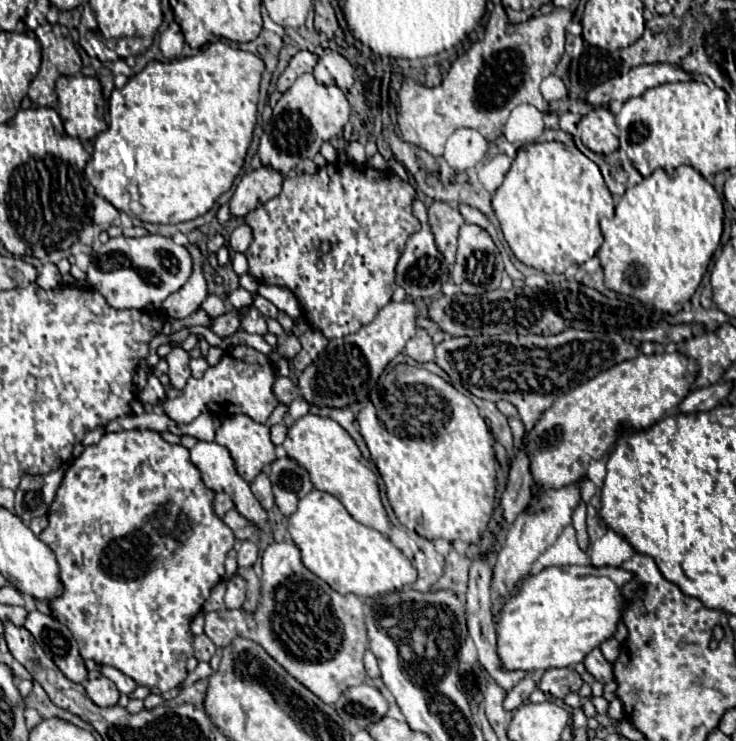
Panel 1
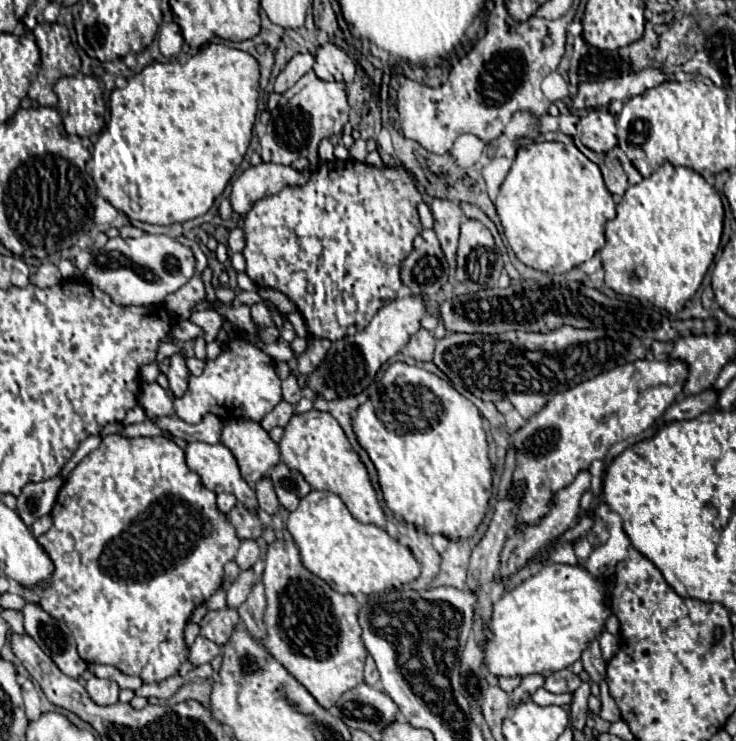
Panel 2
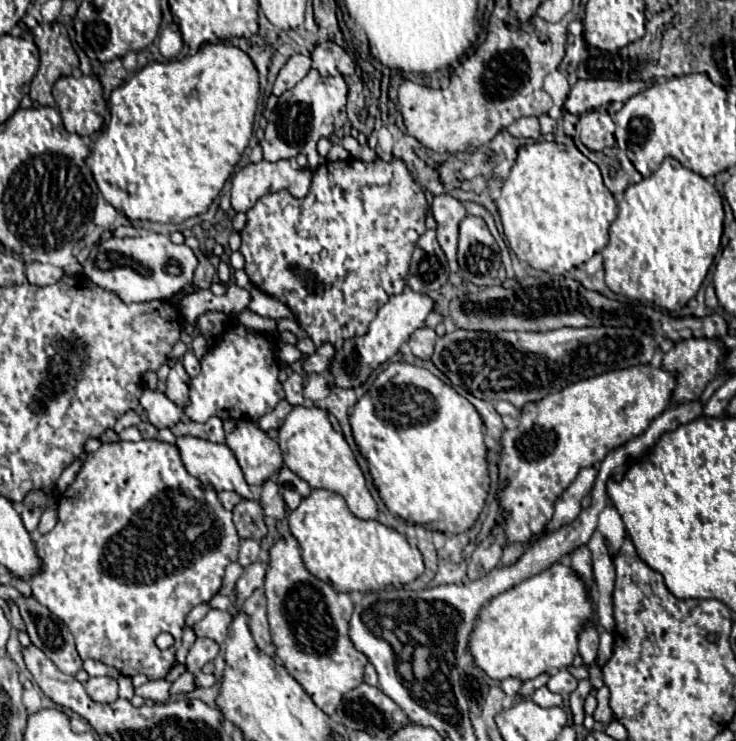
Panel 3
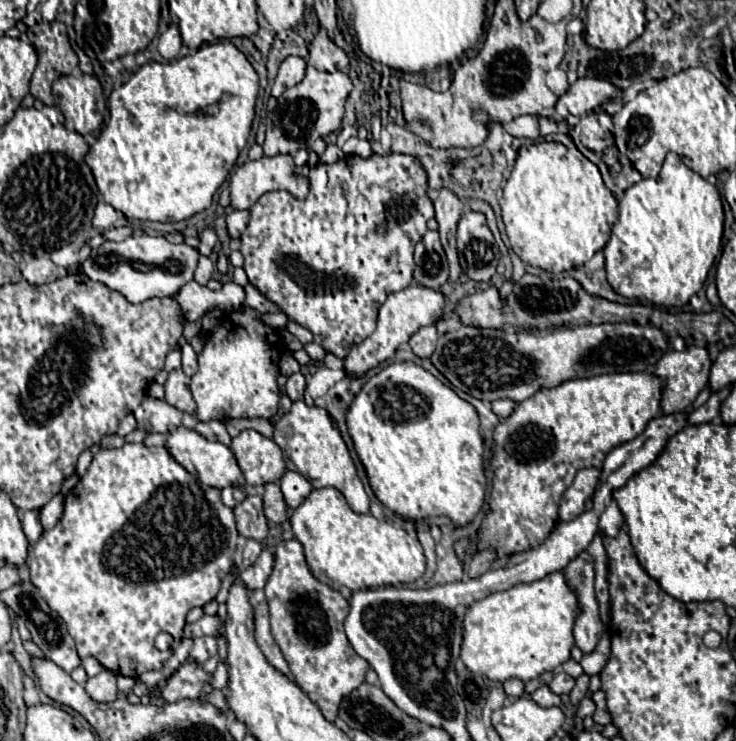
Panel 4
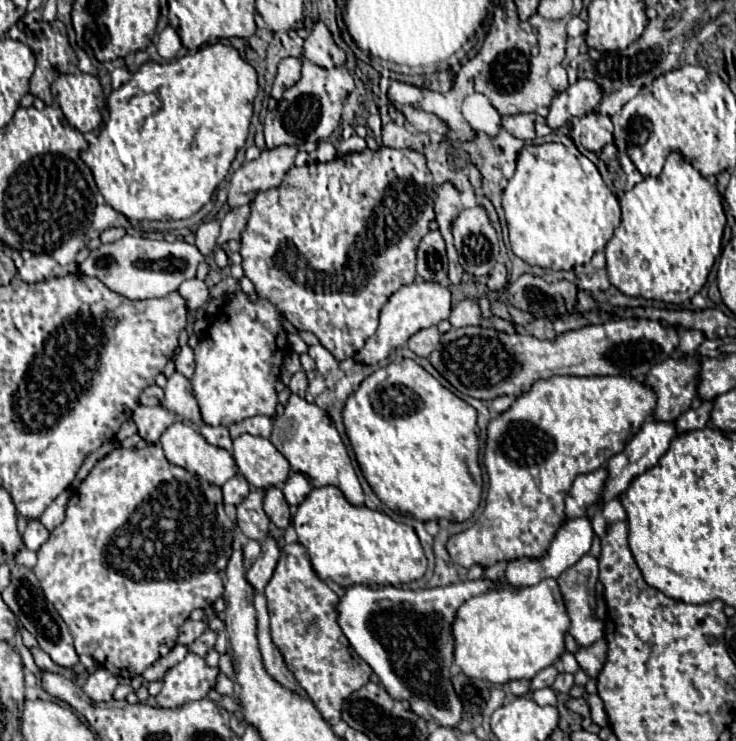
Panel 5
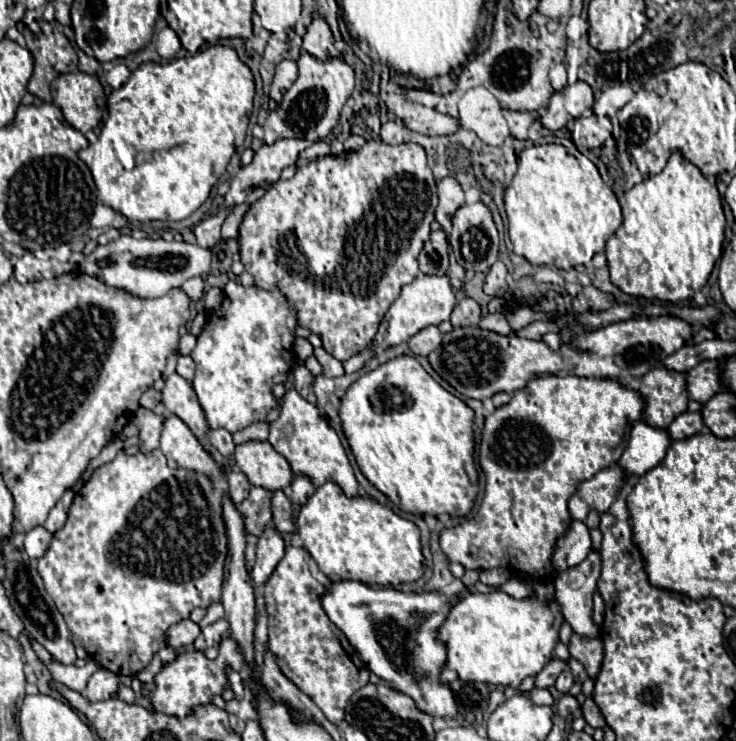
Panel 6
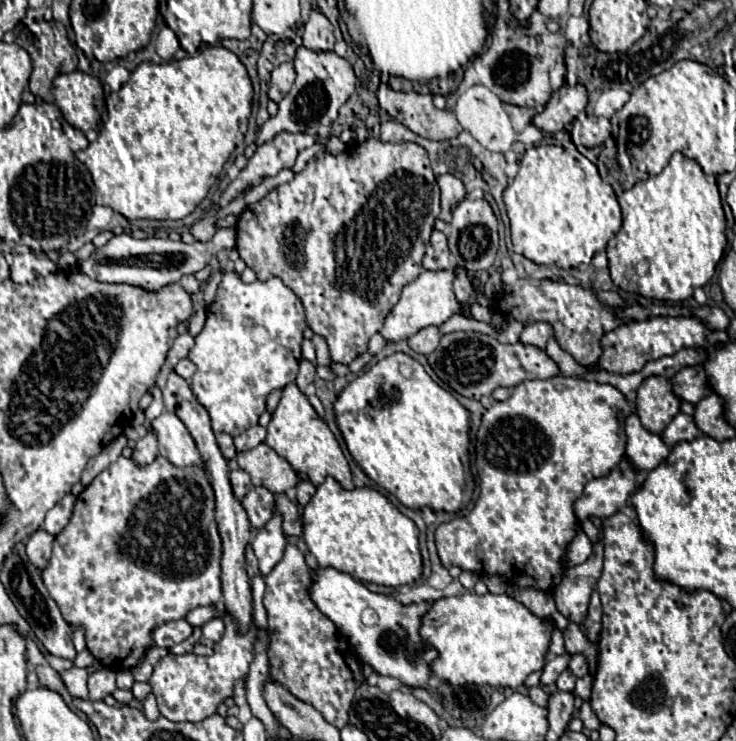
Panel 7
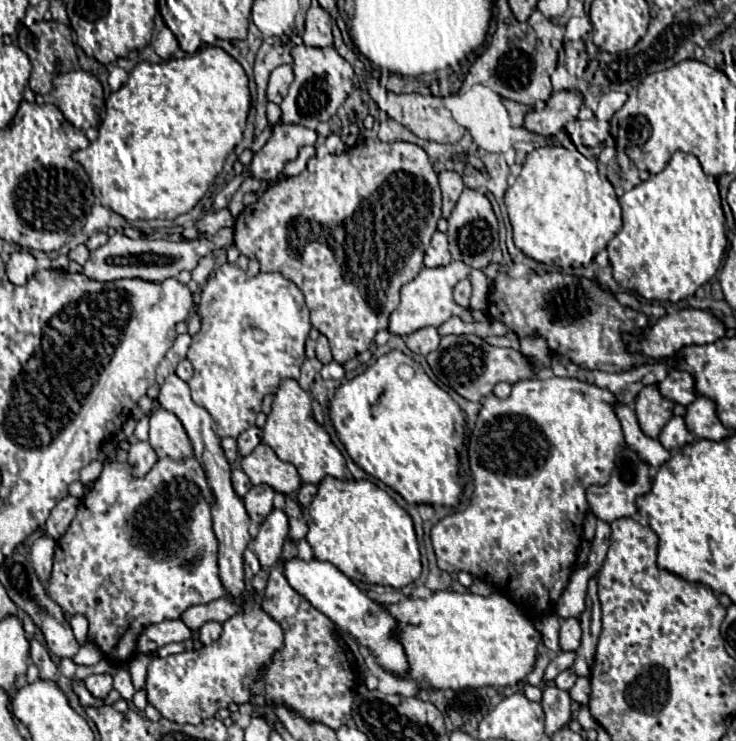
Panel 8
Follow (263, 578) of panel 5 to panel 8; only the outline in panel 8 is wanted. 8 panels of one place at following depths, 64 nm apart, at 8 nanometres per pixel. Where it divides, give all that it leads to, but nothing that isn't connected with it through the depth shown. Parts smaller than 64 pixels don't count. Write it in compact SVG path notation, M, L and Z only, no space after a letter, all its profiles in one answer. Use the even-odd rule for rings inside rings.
M272 510L264 524L260 524L258 536L252 540L252 550L264 570L272 568L282 554L284 540L288 538L288 518L282 510Z

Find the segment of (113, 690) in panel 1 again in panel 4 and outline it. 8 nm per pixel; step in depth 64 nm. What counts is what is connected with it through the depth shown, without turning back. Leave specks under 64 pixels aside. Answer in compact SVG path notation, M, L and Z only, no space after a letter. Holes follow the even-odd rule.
M104 670L102 674L94 676L94 678L88 678L88 682L84 684L88 696L96 702L112 702L116 700L118 696L118 690L116 690L116 674L114 672L108 672Z

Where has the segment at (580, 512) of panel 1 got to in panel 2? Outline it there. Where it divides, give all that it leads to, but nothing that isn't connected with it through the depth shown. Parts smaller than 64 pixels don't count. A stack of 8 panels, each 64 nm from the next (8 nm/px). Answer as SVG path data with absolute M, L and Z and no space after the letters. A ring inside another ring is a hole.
M582 537L574 543L574 551L580 562L582 562L582 560L586 560L586 558L588 558L591 554L592 550L593 546L586 537Z

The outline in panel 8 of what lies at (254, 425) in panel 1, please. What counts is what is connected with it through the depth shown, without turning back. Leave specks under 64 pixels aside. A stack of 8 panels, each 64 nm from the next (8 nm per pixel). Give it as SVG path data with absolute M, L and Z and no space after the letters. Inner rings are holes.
M260 444L248 456L242 456L240 464L250 476L252 484L268 484L282 494L292 494L302 484L296 468L288 462L282 462L266 444Z

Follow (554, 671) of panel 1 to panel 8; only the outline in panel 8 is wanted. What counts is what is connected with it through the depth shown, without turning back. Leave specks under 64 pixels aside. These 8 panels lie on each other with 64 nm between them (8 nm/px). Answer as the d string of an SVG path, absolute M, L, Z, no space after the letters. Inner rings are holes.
M564 670L564 672L558 674L558 678L554 680L554 684L556 684L560 690L570 690L570 688L574 686L576 678L578 678L578 676L576 676L572 670Z

